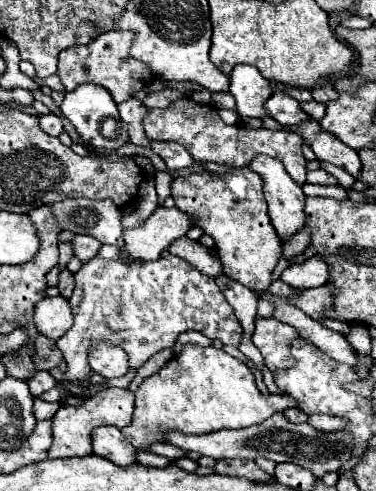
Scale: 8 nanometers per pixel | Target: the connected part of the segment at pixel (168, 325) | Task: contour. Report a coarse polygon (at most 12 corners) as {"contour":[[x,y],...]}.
{"contour":[[117,246],[75,274],[57,384],[89,378],[105,338],[141,368],[181,332],[239,346],[215,280],[179,256]]}

